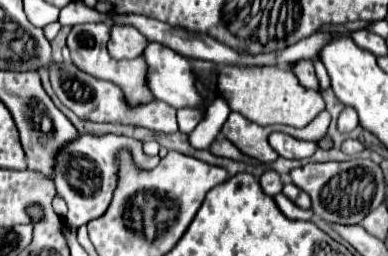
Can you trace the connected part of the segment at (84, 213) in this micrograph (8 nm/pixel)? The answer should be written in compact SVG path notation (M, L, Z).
M84 134L84 136L78 136L76 142L68 144L66 150L62 150L58 154L54 184L56 184L58 196L62 196L68 204L68 214L66 214L66 224L68 226L72 226L72 228L84 226L90 220L100 218L108 210L108 206L112 202L112 194L114 194L116 184L118 184L116 154L124 148L130 150L132 162L140 170L156 168L158 162L160 162L158 156L146 156L142 152L142 142L138 142L134 138L126 138L126 136L114 136L114 134L104 134L104 136Z

